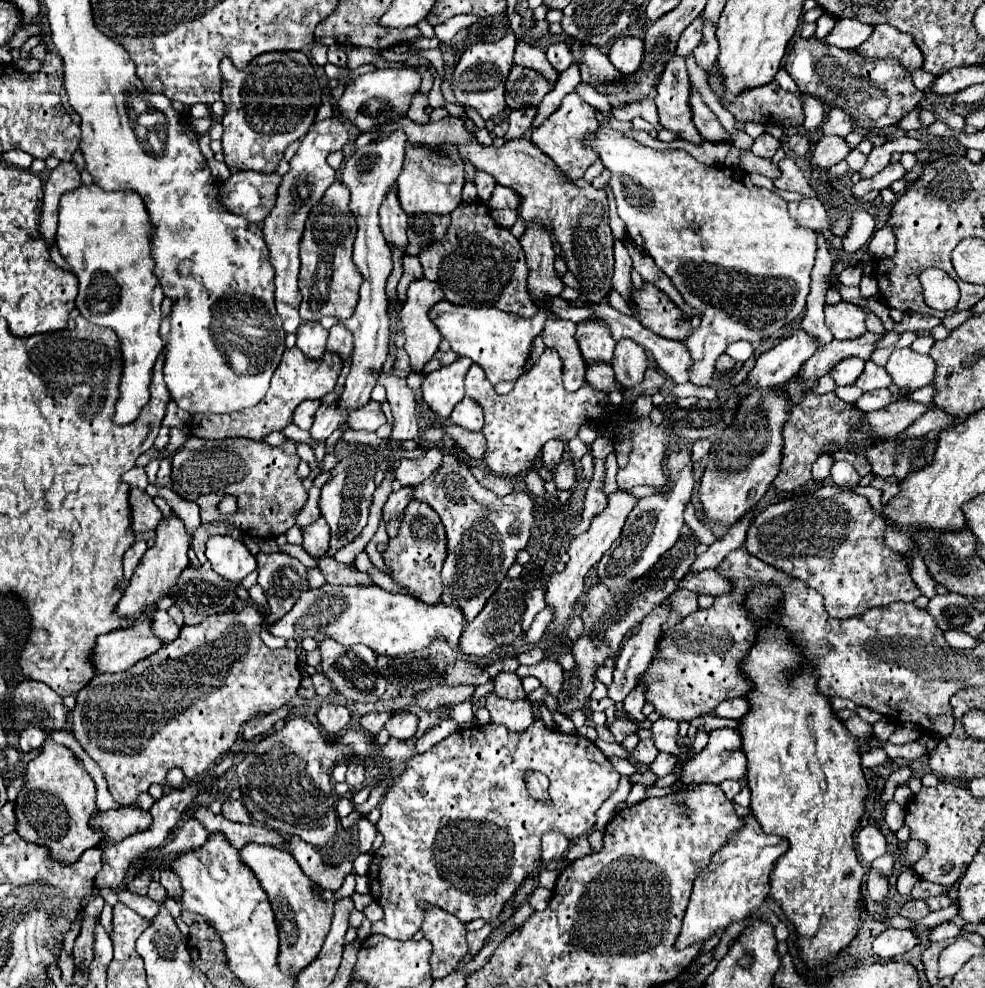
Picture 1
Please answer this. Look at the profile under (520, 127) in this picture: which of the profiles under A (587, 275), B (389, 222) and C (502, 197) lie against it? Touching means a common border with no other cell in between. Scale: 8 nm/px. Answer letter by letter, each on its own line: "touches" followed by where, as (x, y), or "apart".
A: touches (514, 139)
B: apart
C: apart

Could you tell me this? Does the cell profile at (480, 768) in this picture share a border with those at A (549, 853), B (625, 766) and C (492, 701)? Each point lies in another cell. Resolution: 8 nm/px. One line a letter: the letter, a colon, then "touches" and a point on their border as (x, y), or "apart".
A: touches (542, 837)
B: touches (613, 767)
C: touches (512, 729)

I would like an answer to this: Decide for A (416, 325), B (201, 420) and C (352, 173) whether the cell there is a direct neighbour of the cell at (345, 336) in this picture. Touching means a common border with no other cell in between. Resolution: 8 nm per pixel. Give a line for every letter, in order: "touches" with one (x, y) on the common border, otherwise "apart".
A: apart
B: touches (335, 353)
C: touches (352, 336)

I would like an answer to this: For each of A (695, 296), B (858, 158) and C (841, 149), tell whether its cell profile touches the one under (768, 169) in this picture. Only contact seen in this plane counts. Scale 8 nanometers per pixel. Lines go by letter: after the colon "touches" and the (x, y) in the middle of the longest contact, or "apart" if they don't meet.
A: touches (744, 170)
B: apart
C: apart

